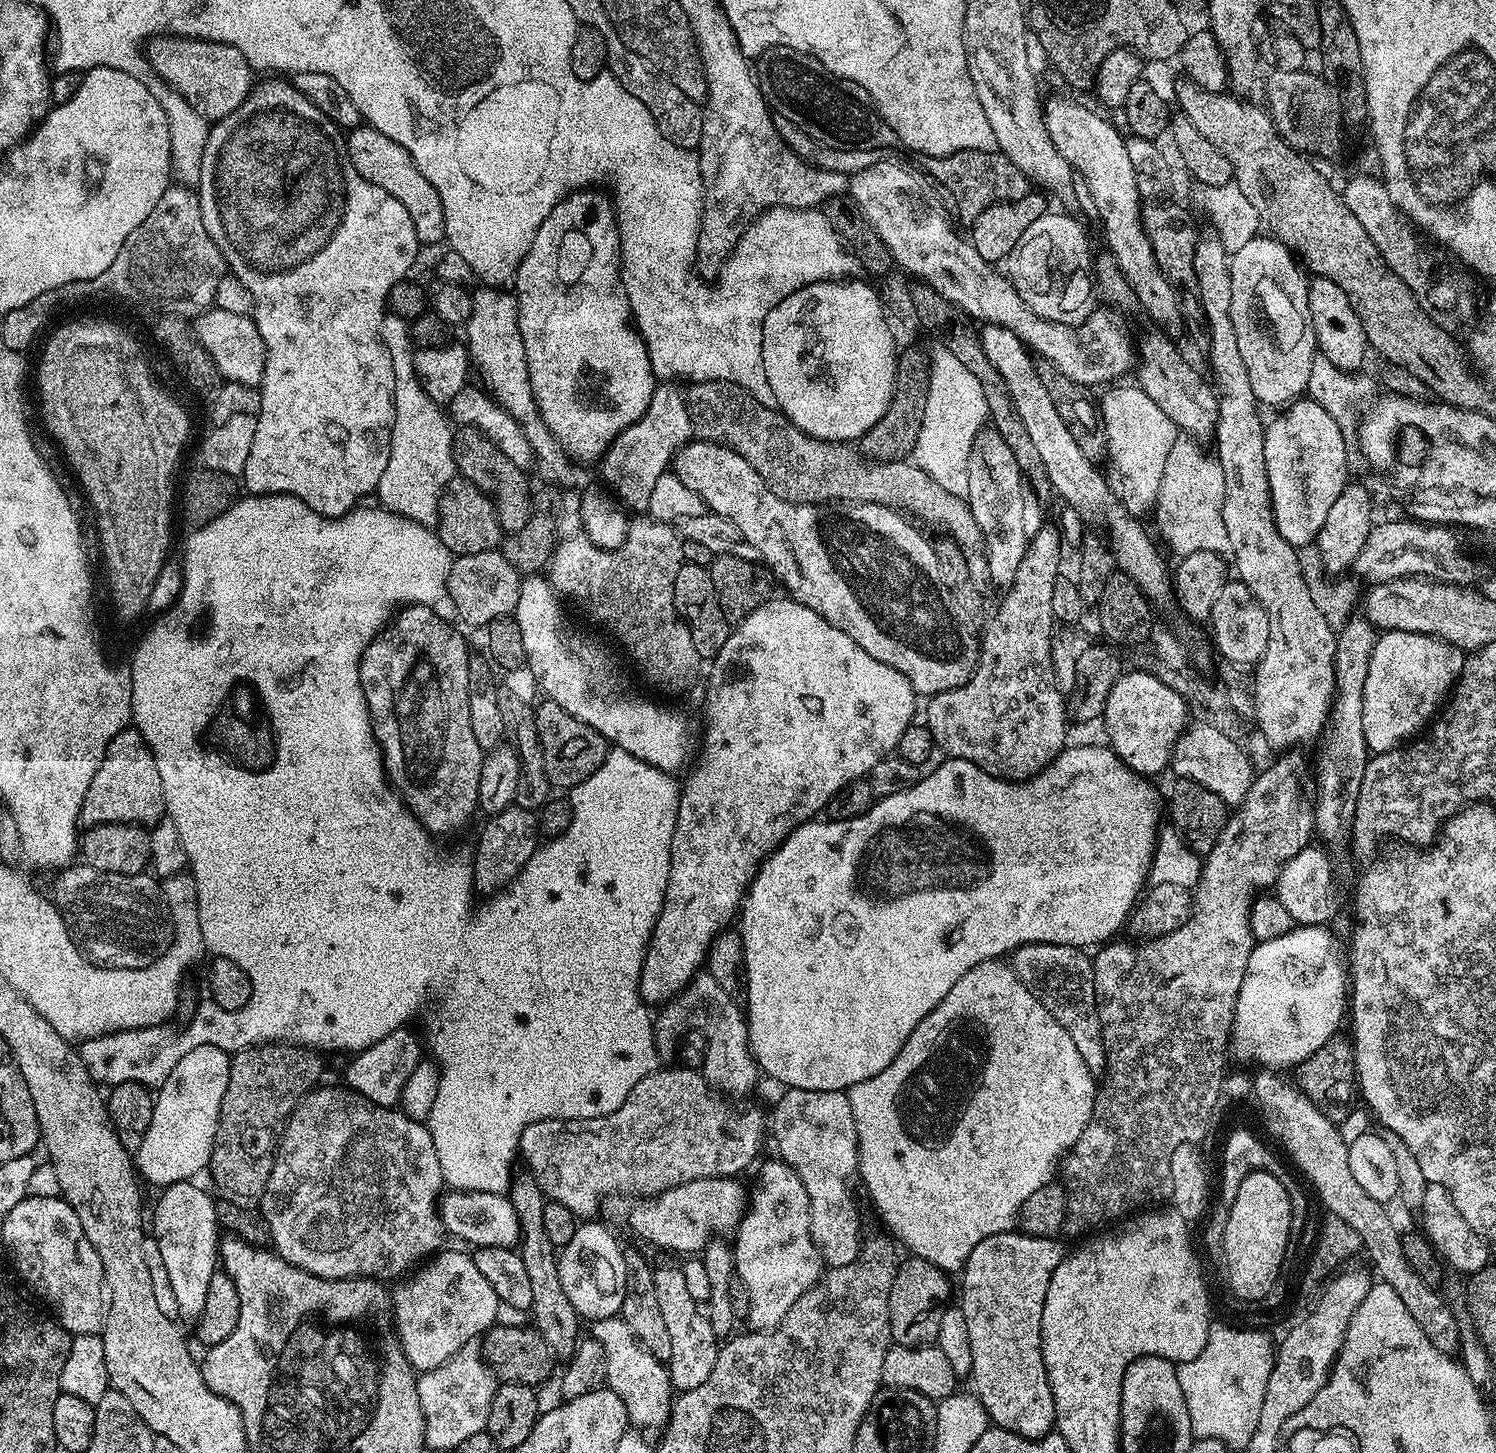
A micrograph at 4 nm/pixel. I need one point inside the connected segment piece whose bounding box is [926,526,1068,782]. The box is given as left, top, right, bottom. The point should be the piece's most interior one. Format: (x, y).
(1008, 718)

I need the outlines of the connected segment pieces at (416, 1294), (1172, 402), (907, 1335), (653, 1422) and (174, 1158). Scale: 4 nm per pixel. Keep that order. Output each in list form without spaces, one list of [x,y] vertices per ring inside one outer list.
[[[441,1250],[404,1282],[392,1296],[392,1319],[402,1350],[417,1373],[442,1366],[466,1342],[483,1337],[497,1323],[500,1300],[467,1251]]]
[[[1157,332],[1146,333],[1138,340],[1138,386],[1174,422],[1185,436],[1194,436],[1201,442],[1208,442],[1216,435],[1217,395],[1213,385],[1204,381],[1204,376],[1176,349],[1171,335]]]
[[[908,1258],[894,1274],[894,1286],[890,1286],[890,1330],[896,1344],[907,1348],[928,1346],[935,1341],[944,1309],[949,1307],[948,1295],[954,1288],[948,1285],[949,1277],[940,1268],[919,1258]]]
[[[620,1316],[593,1320],[590,1328],[591,1339],[598,1341],[606,1354],[606,1386],[622,1398],[629,1421],[640,1430],[663,1429],[672,1412],[674,1399],[672,1379],[668,1376],[665,1361],[654,1358],[654,1354],[650,1354],[650,1350],[640,1343],[635,1327]]]
[[[217,1043],[198,1046],[176,1064],[166,1082],[157,1089],[151,1124],[141,1135],[138,1150],[134,1152],[137,1173],[146,1182],[148,1180],[158,1185],[158,1188],[165,1188],[178,1181],[195,1179],[198,1172],[203,1173],[207,1169],[210,1154],[213,1153],[214,1138],[217,1136],[217,1126],[220,1124],[222,1098],[229,1085],[230,1066],[231,1055],[224,1052]]]

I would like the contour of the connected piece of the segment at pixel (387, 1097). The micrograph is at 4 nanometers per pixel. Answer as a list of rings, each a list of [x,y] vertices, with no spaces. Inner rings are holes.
[[[411,1027],[395,1028],[386,1038],[374,1042],[374,1046],[363,1048],[355,1053],[348,1064],[347,1087],[357,1096],[376,1105],[377,1108],[392,1108],[401,1103],[401,1096],[406,1086],[406,1080],[419,1066],[422,1053],[422,1040],[411,1032]]]

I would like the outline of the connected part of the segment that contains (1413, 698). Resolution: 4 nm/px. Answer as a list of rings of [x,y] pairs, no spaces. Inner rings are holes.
[[[1381,631],[1370,654],[1366,686],[1362,690],[1362,730],[1366,734],[1369,753],[1389,752],[1391,748],[1401,747],[1405,742],[1411,741],[1449,699],[1456,681],[1460,679],[1465,659],[1466,654],[1462,649],[1440,640],[1437,636],[1417,632]]]

